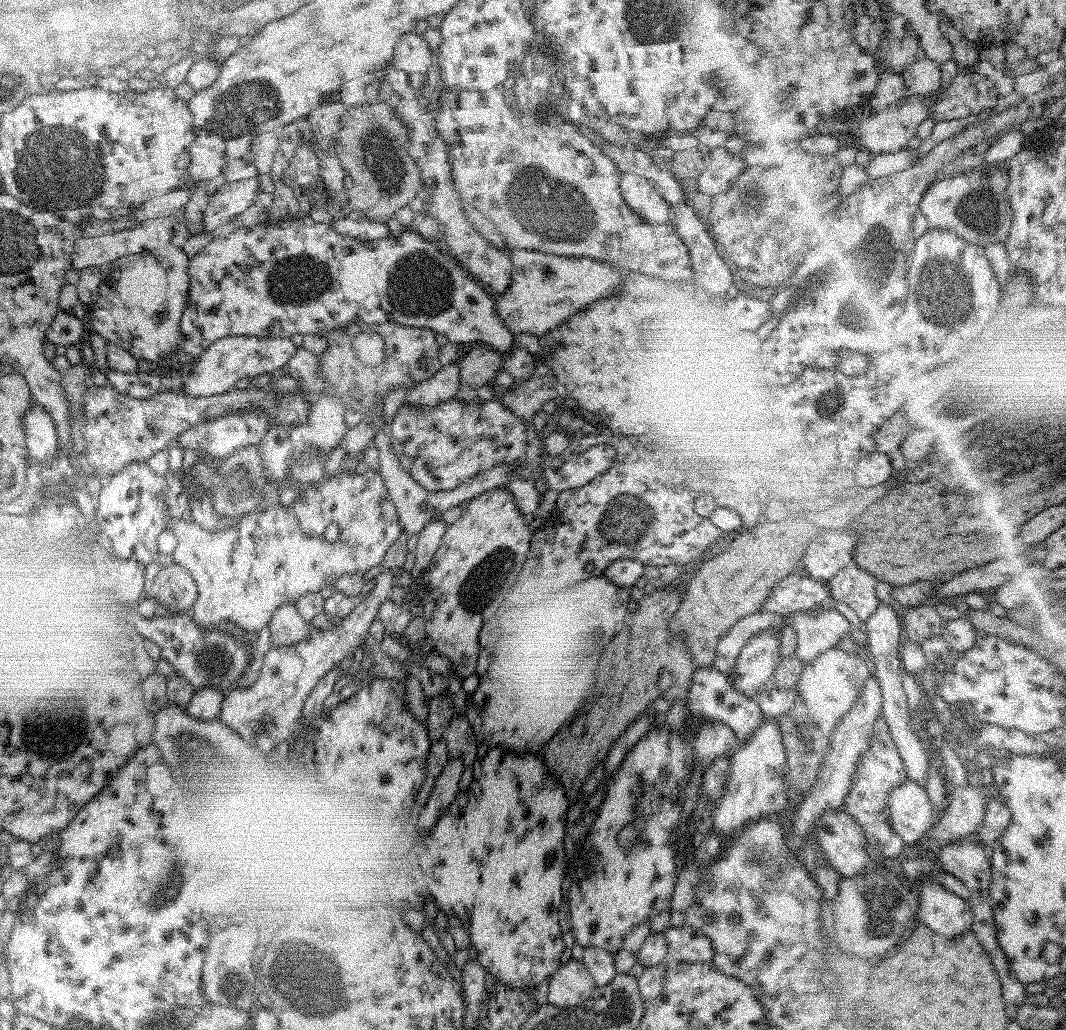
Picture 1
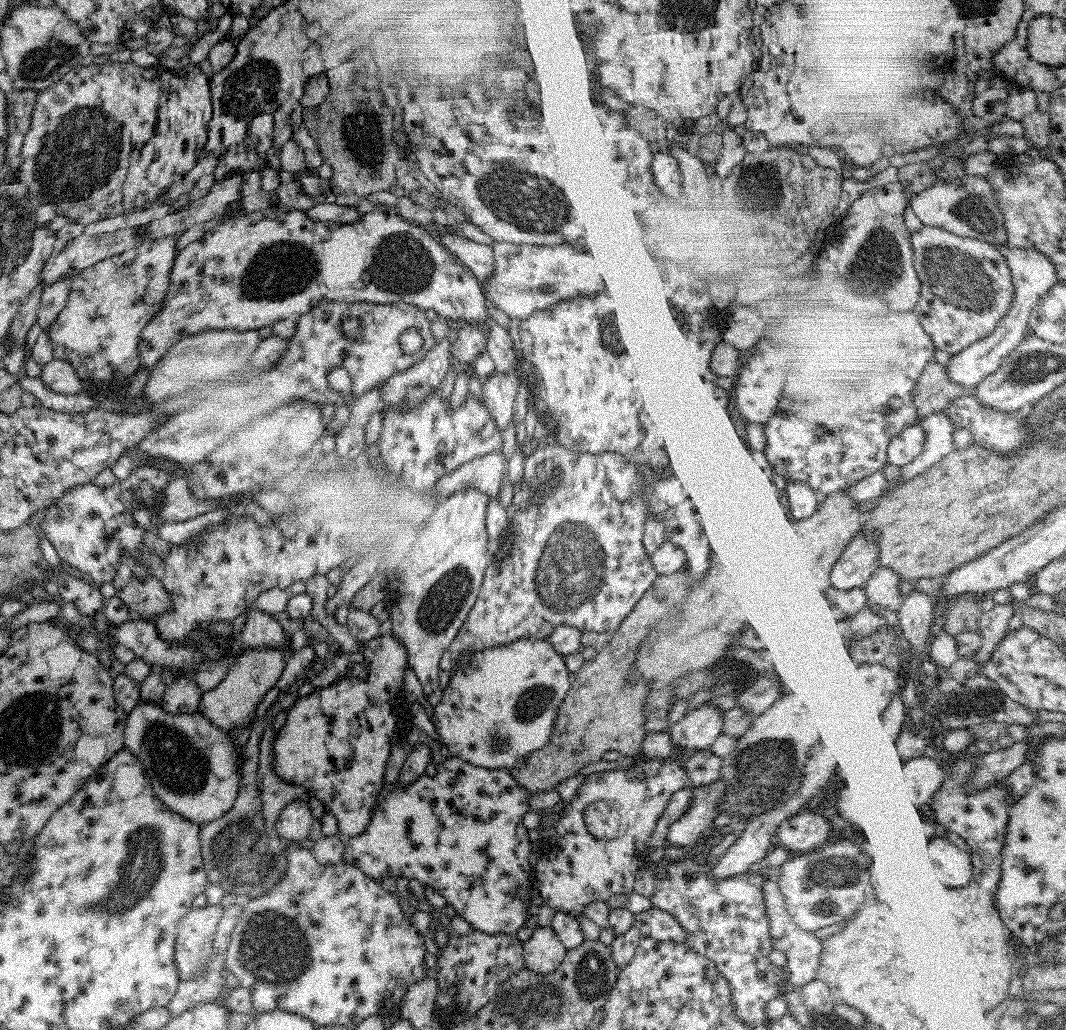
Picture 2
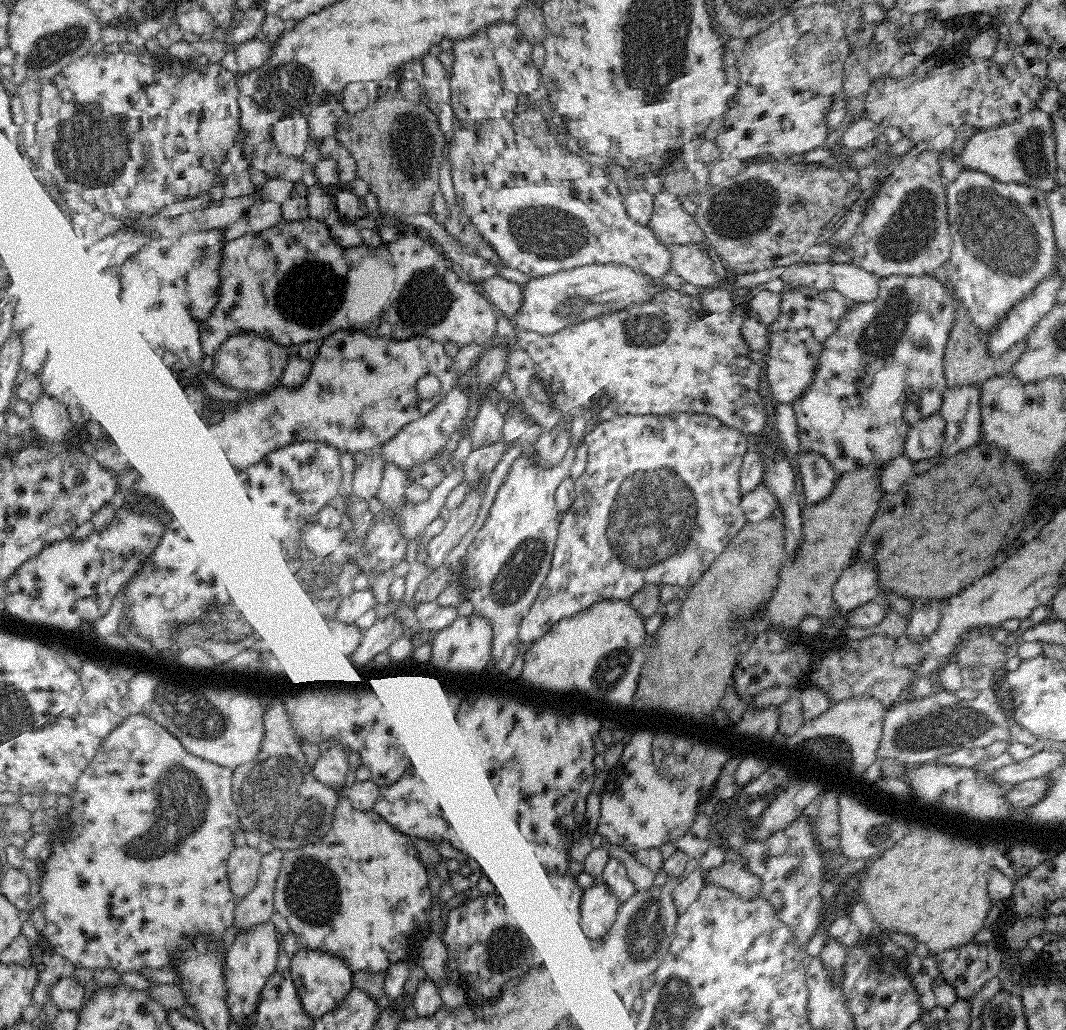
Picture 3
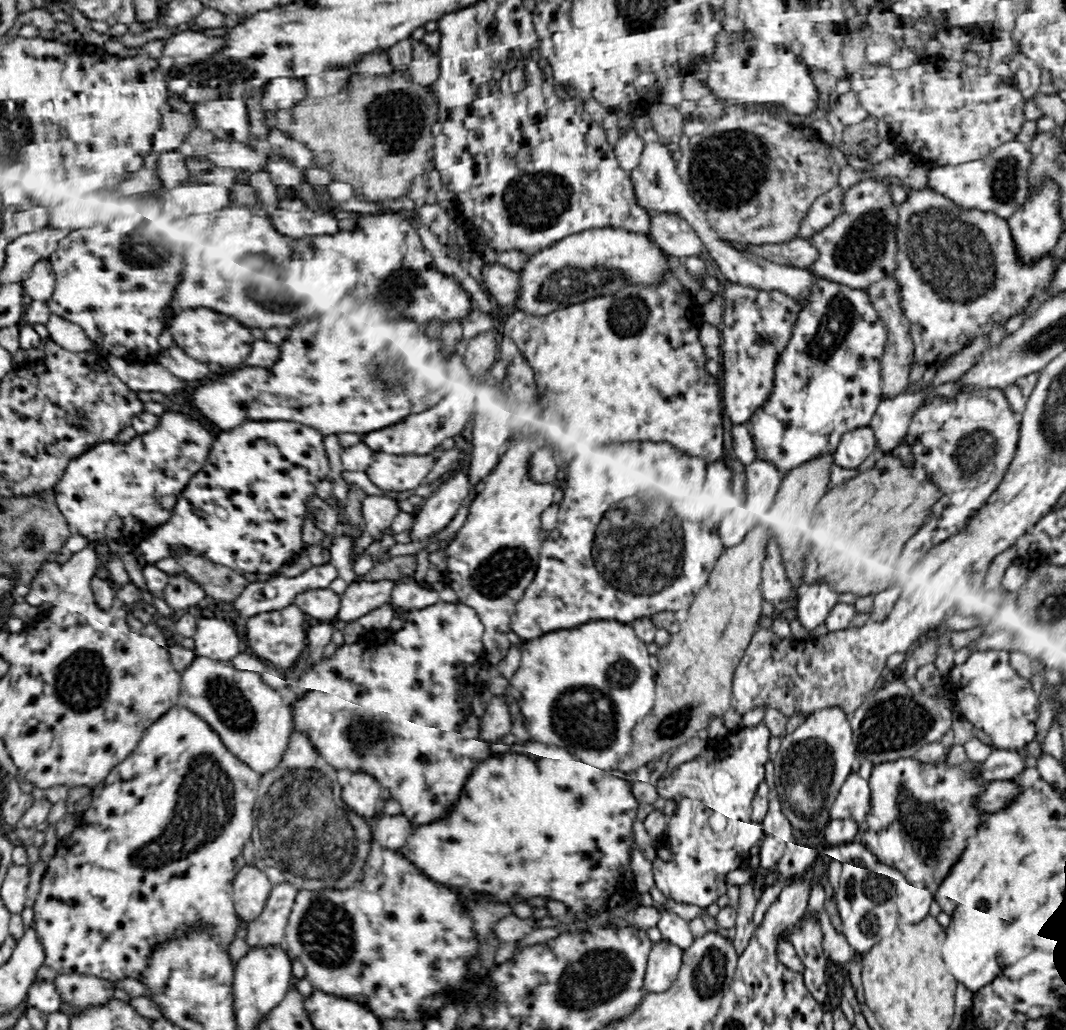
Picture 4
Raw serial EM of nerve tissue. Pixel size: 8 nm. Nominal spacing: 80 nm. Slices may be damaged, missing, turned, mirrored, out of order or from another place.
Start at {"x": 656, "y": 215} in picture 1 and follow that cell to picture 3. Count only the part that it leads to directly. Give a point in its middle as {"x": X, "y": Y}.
{"x": 640, "y": 204}

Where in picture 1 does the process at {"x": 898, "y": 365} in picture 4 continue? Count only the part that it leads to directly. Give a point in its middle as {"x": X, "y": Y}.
{"x": 896, "y": 429}

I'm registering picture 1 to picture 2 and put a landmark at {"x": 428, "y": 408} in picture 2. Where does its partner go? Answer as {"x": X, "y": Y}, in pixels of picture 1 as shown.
{"x": 443, "y": 426}

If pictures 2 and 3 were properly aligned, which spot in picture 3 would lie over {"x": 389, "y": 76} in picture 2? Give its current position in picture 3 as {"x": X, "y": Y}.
{"x": 437, "y": 100}

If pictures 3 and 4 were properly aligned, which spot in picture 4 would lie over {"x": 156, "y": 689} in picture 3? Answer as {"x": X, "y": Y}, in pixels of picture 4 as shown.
{"x": 205, "y": 682}

